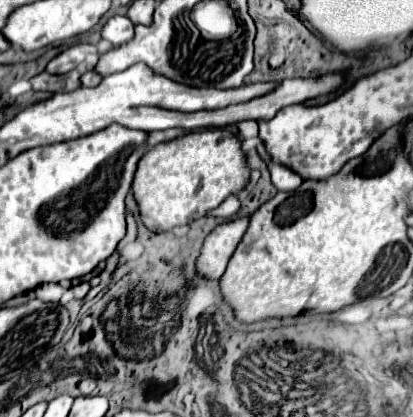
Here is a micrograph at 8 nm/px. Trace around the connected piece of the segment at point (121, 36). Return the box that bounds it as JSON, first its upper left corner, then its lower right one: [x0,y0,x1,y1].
[102,16,134,46]

